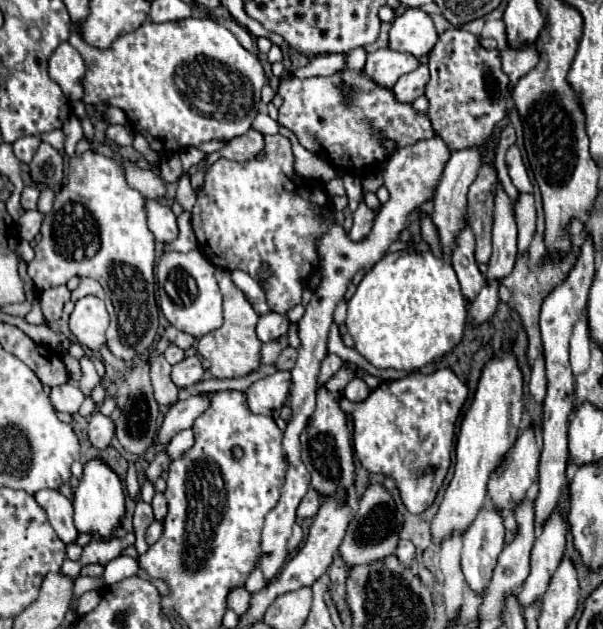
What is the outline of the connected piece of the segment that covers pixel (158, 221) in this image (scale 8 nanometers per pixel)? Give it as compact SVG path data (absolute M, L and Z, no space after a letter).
M146 199L146 219L148 227L154 233L154 237L162 243L172 243L174 241L174 225L176 225L176 215L172 209L156 199Z

